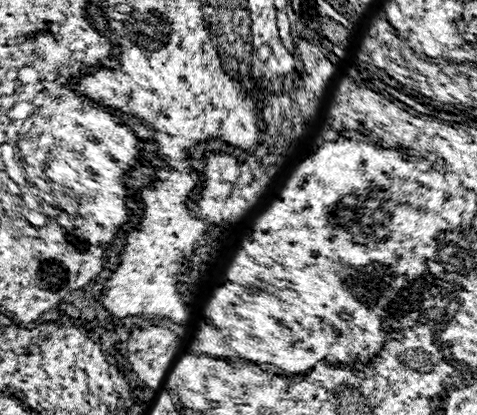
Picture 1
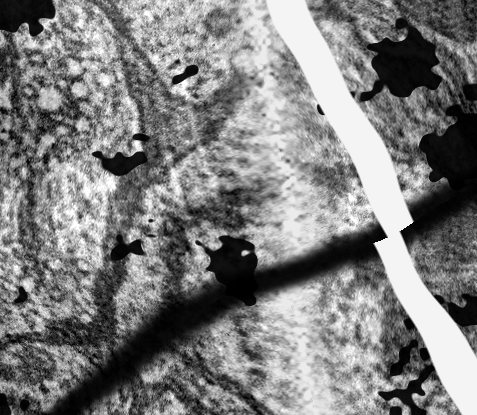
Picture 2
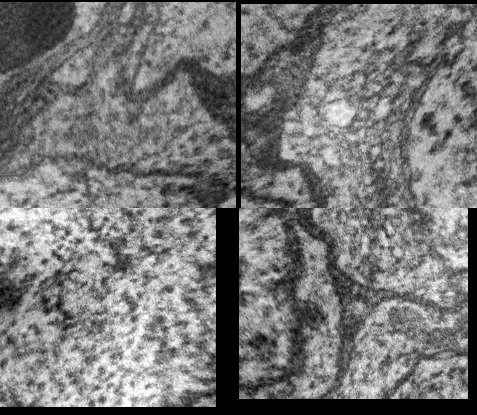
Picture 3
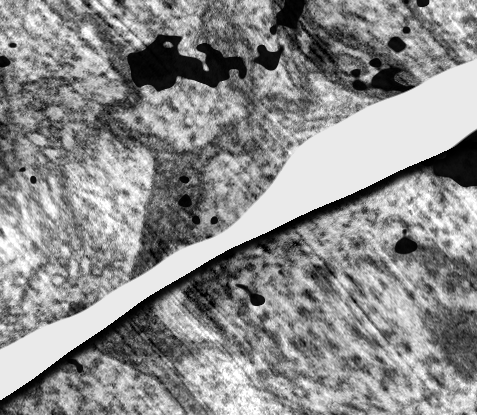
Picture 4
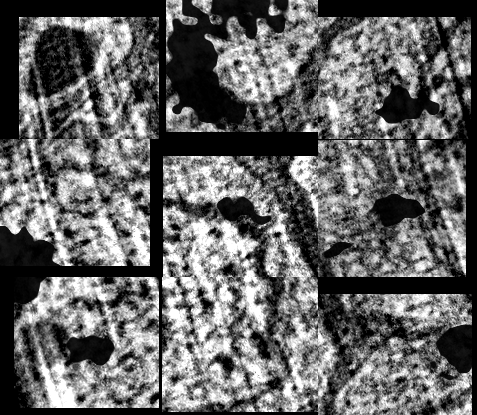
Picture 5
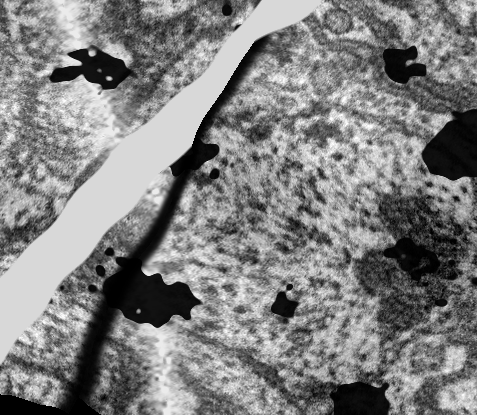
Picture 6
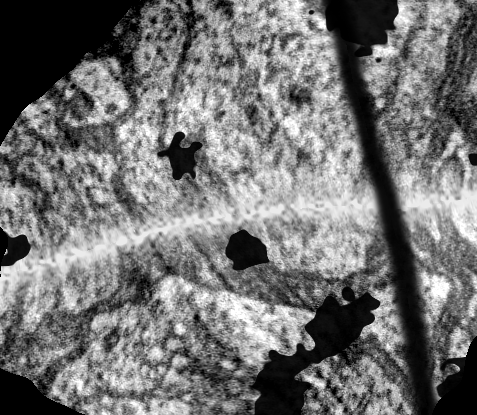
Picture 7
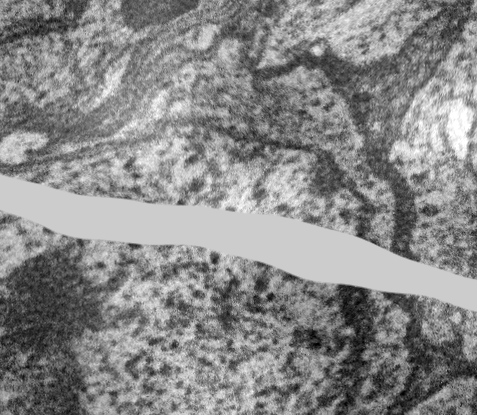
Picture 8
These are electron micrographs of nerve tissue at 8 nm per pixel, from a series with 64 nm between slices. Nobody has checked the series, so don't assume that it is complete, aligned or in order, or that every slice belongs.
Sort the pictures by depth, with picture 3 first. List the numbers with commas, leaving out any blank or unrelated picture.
3, 8, 2, 5, 6, 7, 4, 1

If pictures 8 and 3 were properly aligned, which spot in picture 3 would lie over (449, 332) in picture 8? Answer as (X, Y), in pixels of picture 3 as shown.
(361, 264)

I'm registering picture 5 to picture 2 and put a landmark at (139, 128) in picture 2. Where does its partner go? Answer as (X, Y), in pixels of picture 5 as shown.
(302, 121)

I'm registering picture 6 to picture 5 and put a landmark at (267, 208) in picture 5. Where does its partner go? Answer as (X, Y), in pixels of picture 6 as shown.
(155, 93)

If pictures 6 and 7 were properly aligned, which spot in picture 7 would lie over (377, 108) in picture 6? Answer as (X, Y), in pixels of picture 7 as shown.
(413, 79)

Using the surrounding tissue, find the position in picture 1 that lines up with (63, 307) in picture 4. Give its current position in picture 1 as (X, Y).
(36, 269)

